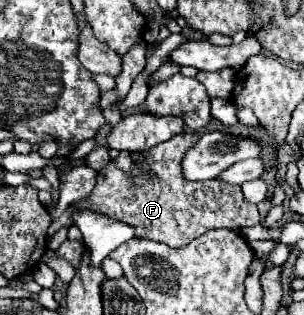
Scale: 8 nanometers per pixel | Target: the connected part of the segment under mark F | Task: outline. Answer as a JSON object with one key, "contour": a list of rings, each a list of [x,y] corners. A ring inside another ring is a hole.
{"contour":[[[187,130],[163,144],[153,146],[153,150],[141,152],[141,160],[133,162],[131,174],[117,168],[115,160],[109,162],[105,168],[99,170],[97,184],[91,196],[69,204],[61,218],[52,221],[47,231],[48,236],[53,236],[63,226],[71,226],[71,216],[81,210],[93,210],[113,220],[125,222],[135,228],[135,238],[163,242],[173,248],[185,246],[185,242],[191,242],[215,228],[235,230],[259,224],[259,210],[255,204],[245,202],[241,186],[229,186],[219,178],[205,182],[185,182],[185,178],[181,178],[181,158],[185,156],[185,150],[191,150],[197,144],[197,138],[197,132]],[[151,174],[155,174],[155,180],[151,178]]]}

